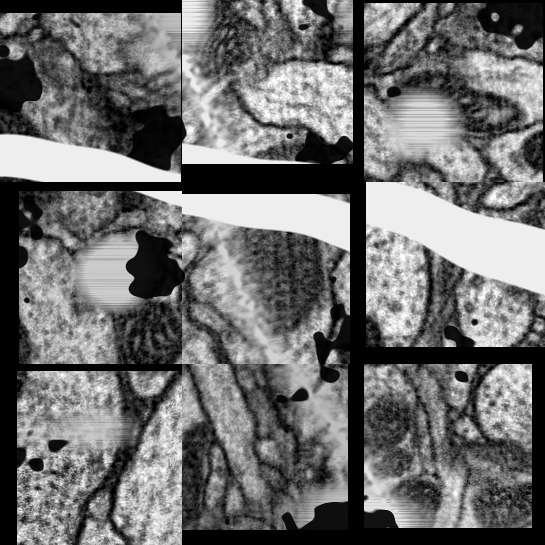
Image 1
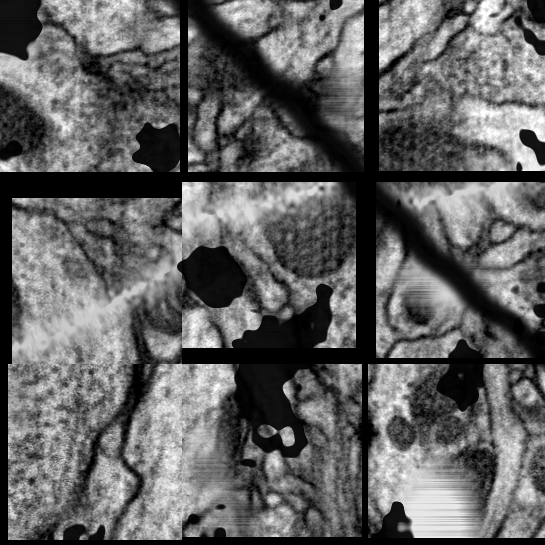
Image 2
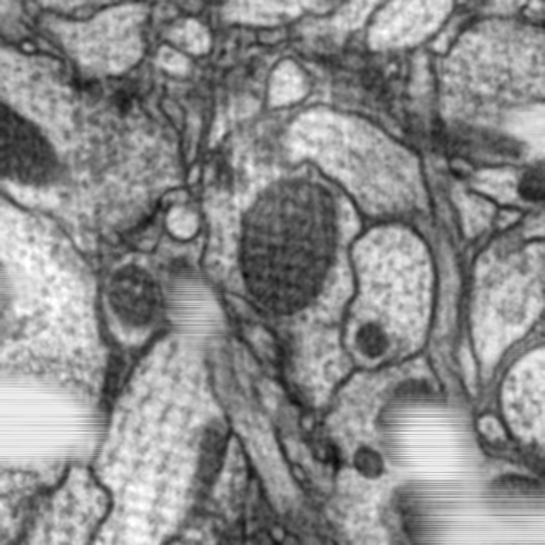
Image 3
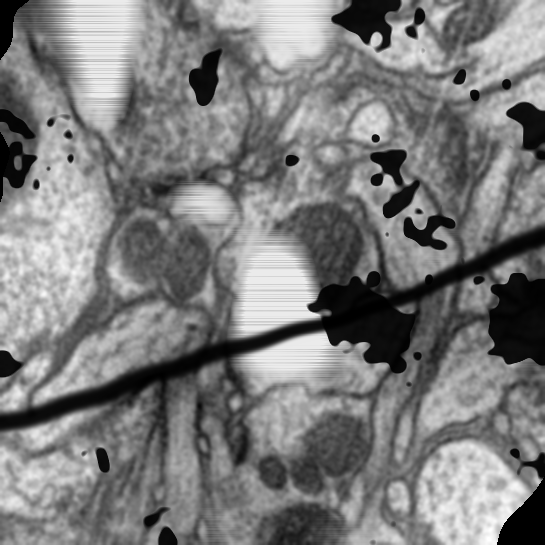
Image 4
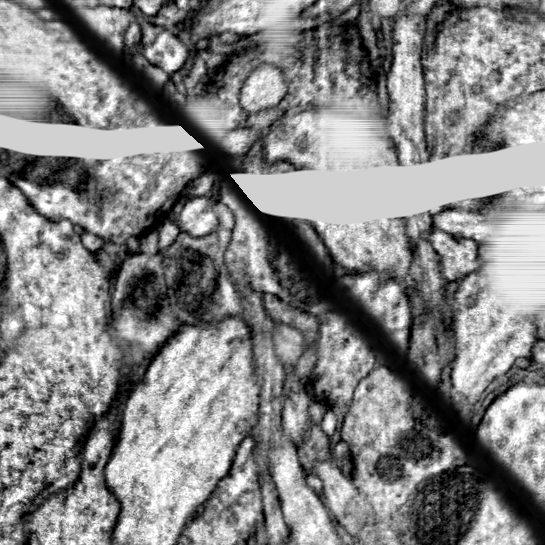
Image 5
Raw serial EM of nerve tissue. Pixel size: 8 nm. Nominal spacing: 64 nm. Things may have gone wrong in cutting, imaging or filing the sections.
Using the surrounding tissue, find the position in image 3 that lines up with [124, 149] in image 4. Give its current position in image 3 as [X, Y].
[78, 217]

